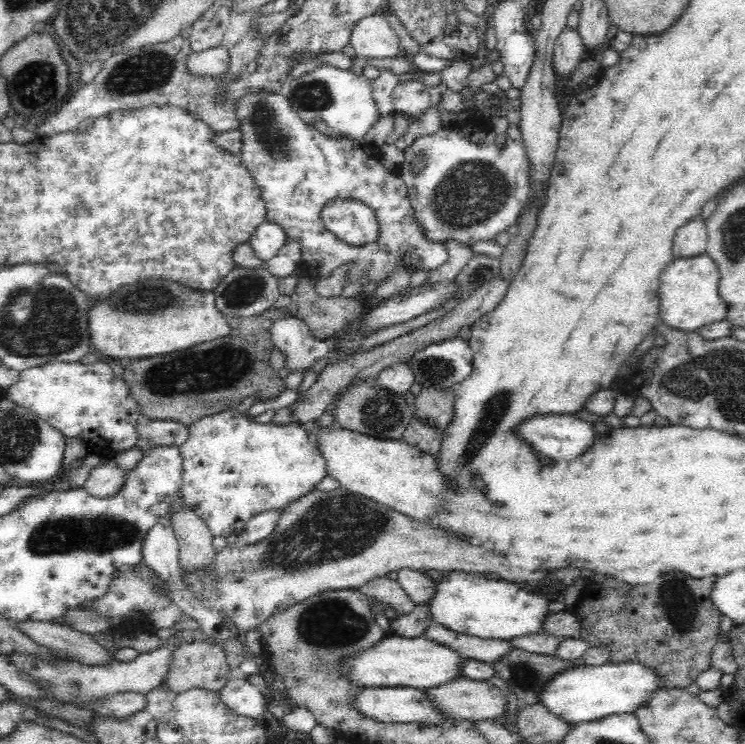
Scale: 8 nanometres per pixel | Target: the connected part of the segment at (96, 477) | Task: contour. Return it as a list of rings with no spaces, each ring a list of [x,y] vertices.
[[[112,459],[105,460],[88,472],[83,488],[90,496],[108,498],[120,490],[125,474]]]

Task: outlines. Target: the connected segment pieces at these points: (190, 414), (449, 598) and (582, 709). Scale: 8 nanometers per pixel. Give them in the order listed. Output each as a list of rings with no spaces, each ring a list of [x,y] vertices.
[[[272,307],[270,310],[250,318],[230,318],[230,336],[234,338],[220,338],[220,340],[206,341],[204,346],[194,346],[190,350],[182,350],[176,356],[160,356],[160,358],[148,358],[148,360],[136,359],[132,366],[124,368],[123,376],[125,384],[130,389],[130,396],[137,402],[141,417],[145,420],[174,420],[185,425],[194,424],[204,416],[211,416],[229,409],[235,409],[244,398],[255,394],[258,399],[274,399],[286,391],[284,380],[270,368],[270,354],[274,345],[271,341],[271,328],[278,319],[292,316],[286,307]]]
[[[441,571],[440,577],[435,580],[430,577],[430,580],[434,584],[434,592],[426,602],[422,602],[422,605],[426,605],[430,609],[430,615],[432,615],[432,622],[442,624],[454,632],[459,632],[460,634],[467,634],[468,636],[476,636],[483,639],[494,639],[494,640],[510,640],[516,638],[516,636],[530,635],[532,632],[542,631],[542,620],[545,620],[546,614],[548,614],[548,600],[542,598],[542,594],[534,594],[534,592],[528,592],[524,590],[524,587],[518,588],[516,583],[510,583],[504,581],[503,579],[499,580],[490,580],[485,577],[485,575],[479,575],[478,573],[466,573],[462,571]]]
[[[634,661],[620,664],[608,662],[598,666],[581,665],[562,670],[552,680],[548,680],[538,694],[538,703],[567,723],[590,722],[608,715],[633,713],[646,703],[654,690],[658,690],[658,682],[660,679],[654,668]]]

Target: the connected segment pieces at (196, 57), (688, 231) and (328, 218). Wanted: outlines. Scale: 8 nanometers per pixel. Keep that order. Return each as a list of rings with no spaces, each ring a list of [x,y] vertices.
[[[222,45],[208,52],[190,54],[185,62],[186,71],[194,75],[214,77],[220,76],[229,66],[229,52]]]
[[[696,217],[678,228],[672,240],[672,260],[706,253],[707,230],[705,221]]]
[[[328,200],[321,217],[324,227],[354,246],[372,244],[379,236],[379,221],[374,209],[362,200]]]

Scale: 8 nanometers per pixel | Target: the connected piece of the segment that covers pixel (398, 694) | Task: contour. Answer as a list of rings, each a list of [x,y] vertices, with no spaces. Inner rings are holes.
[[[408,687],[361,688],[361,690],[358,690],[358,694],[354,694],[353,700],[350,700],[350,707],[356,709],[362,717],[370,717],[370,719],[384,724],[399,724],[402,722],[438,724],[445,719],[430,705],[426,692]]]

